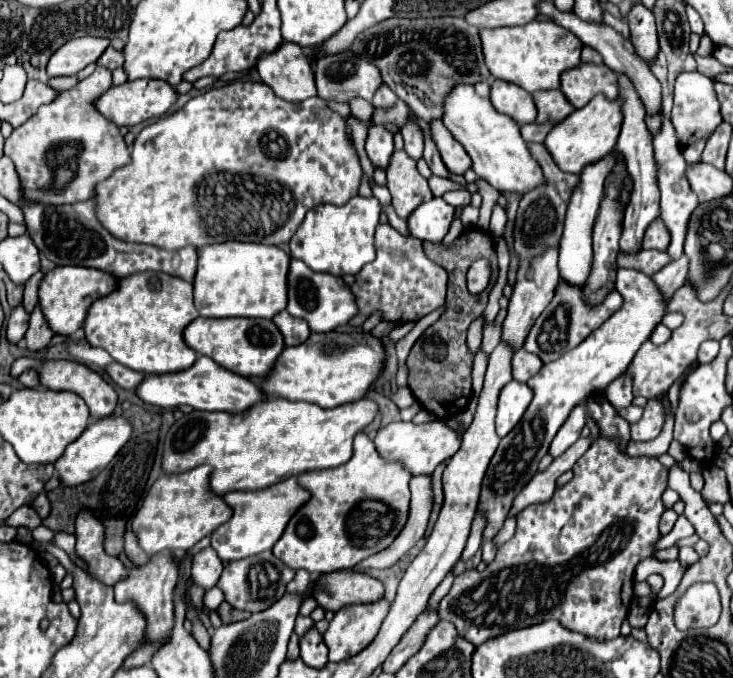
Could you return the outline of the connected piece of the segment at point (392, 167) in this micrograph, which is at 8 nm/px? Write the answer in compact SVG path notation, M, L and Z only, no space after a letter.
M395 150L391 154L391 162L385 172L393 208L399 218L407 218L419 204L433 198L427 180L419 174L415 160L405 156L405 150Z

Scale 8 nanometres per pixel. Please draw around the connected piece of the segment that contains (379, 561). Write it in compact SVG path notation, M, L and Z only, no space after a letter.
M413 476L411 478L411 512L409 520L403 528L403 532L397 536L397 542L393 542L389 548L385 548L379 554L373 554L359 562L353 570L365 572L367 568L391 568L401 556L405 556L425 534L429 514L433 508L433 488L431 488L431 476Z

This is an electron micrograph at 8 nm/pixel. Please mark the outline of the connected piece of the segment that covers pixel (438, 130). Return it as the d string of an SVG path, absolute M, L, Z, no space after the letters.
M441 120L431 122L433 128L433 140L439 148L439 154L443 158L443 164L451 174L463 176L471 168L471 158L467 156L465 148L457 144L457 140L451 136L451 132L441 124Z

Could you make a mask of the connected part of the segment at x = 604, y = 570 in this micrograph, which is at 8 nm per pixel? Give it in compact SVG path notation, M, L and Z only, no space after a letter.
M595 440L575 462L573 478L567 484L557 486L547 502L533 504L517 514L515 536L499 548L495 562L483 572L467 570L455 582L449 572L429 600L429 608L441 602L441 618L453 622L457 632L475 646L501 636L505 630L527 628L545 620L559 620L565 628L597 640L617 638L619 626L631 606L635 566L655 552L653 542L661 538L657 532L661 514L665 512L661 494L667 488L667 468L657 458L633 458L621 454L617 448L617 440Z

